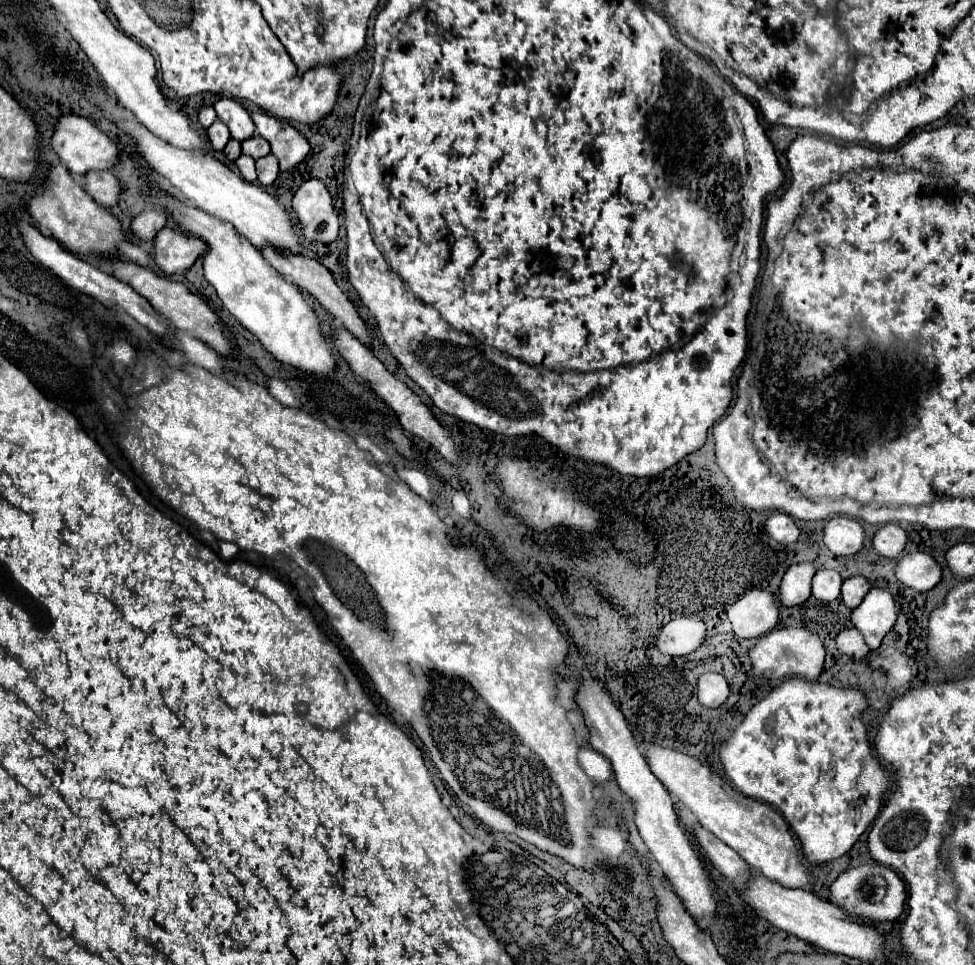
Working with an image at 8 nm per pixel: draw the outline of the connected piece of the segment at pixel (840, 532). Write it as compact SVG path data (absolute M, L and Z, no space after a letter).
M834 516L824 526L824 544L836 556L856 554L864 544L862 526L846 516Z

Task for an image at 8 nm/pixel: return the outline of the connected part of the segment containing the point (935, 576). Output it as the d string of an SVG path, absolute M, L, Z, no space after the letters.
M912 552L912 554L904 554L898 560L896 578L900 584L904 584L916 592L928 592L940 582L942 570L930 554Z

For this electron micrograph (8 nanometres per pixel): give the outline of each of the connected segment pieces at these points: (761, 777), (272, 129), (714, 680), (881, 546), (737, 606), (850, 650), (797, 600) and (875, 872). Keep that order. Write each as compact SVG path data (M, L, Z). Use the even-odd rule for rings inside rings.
M788 678L780 686L776 686L766 698L762 698L758 704L754 704L748 710L748 714L744 716L744 720L732 730L728 740L720 746L720 760L722 760L722 766L724 766L728 780L732 780L736 790L742 792L744 796L766 802L766 804L774 806L784 816L784 820L790 824L792 832L798 836L798 840L802 844L804 858L808 860L808 864L826 864L826 862L832 862L836 858L842 858L854 846L854 842L864 834L864 830L872 824L872 820L878 816L882 796L890 788L890 774L888 774L888 770L884 770L880 766L878 758L872 754L872 748L870 748L868 738L866 738L866 726L860 720L864 708L866 708L866 698L860 690L854 690L854 688L842 690L842 688L834 688L828 684L808 682L804 678Z
M254 112L252 120L256 124L256 132L270 142L272 154L280 162L280 172L298 166L308 156L310 146L306 138L286 120L268 116L266 112Z
M706 672L698 678L698 700L700 700L700 704L704 704L708 708L716 708L716 706L724 704L728 694L730 694L730 688L728 688L728 682L722 674Z
M886 524L882 526L874 538L872 538L872 546L874 550L880 554L880 556L886 556L886 558L898 558L904 550L904 544L906 544L908 536L906 532L898 526L898 524Z
M754 588L730 606L728 618L738 638L764 636L778 624L780 618L776 596L766 590Z
M856 628L842 630L842 632L836 636L836 648L838 648L842 654L850 656L852 660L862 660L862 658L870 652L870 648L866 646L862 634L860 634Z
M808 562L794 564L786 570L780 584L780 604L782 606L798 606L810 598L810 582L816 574L816 568Z
M868 864L840 874L830 886L830 898L860 922L892 922L904 912L906 886L894 870L880 864Z

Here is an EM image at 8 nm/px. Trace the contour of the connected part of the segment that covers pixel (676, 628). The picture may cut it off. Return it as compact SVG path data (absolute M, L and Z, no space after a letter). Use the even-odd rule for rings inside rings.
M696 618L670 620L654 638L654 644L662 654L686 656L696 650L706 638L706 624Z

